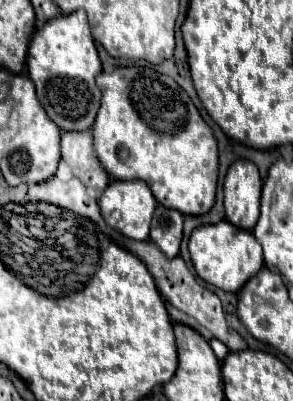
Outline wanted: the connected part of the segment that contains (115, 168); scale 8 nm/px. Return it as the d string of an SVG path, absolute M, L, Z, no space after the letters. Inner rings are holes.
M118 67L114 69L112 73L100 73L96 77L96 83L102 91L102 105L98 109L98 115L96 115L96 121L94 121L94 127L92 127L92 133L94 133L94 149L98 153L98 159L100 163L104 165L106 173L112 175L114 179L142 179L148 183L148 187L152 189L156 201L168 209L178 209L180 213L184 215L206 215L212 205L214 205L214 197L216 197L216 181L218 181L218 145L216 145L216 139L214 139L214 133L212 129L204 123L204 119L200 117L198 109L194 107L192 99L180 89L180 85L168 77L168 75L162 75L158 71L154 71L152 67Z

